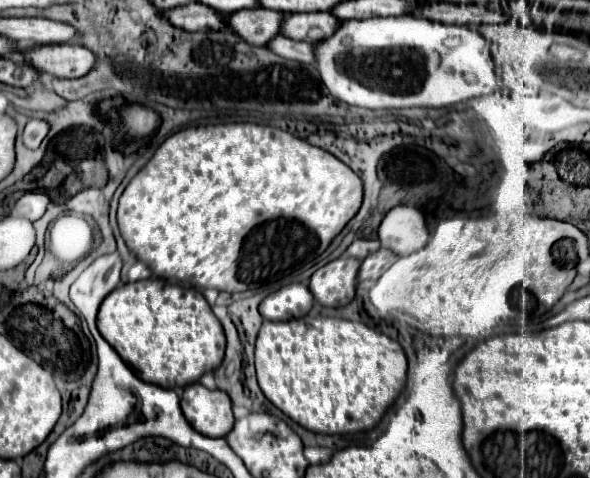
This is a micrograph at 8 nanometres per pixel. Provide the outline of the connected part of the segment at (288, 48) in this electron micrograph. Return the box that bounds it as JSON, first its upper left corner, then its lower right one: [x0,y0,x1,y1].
[267,34,313,64]

